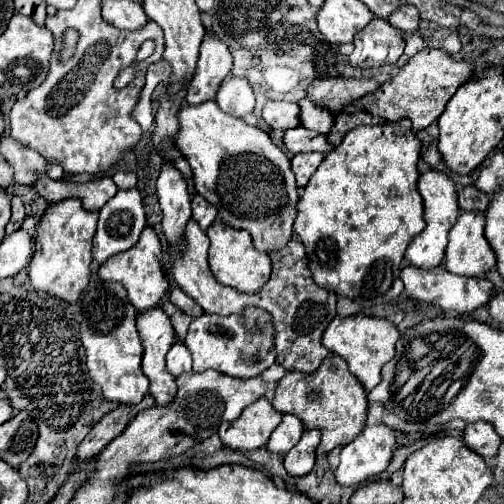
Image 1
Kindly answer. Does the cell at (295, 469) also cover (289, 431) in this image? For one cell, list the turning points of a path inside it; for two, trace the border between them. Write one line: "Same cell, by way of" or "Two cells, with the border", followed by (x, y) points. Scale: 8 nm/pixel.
Two cells, with the border (284, 455), (299, 442), (306, 429)

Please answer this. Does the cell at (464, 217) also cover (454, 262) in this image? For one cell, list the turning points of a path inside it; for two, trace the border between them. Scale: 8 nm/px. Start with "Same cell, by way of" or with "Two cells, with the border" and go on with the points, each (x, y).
Same cell, by way of (458, 240)

